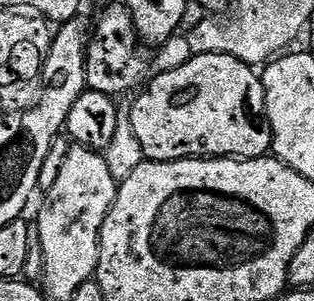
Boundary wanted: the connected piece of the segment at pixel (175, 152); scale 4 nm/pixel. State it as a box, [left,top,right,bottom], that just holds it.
[130,53,272,161]

